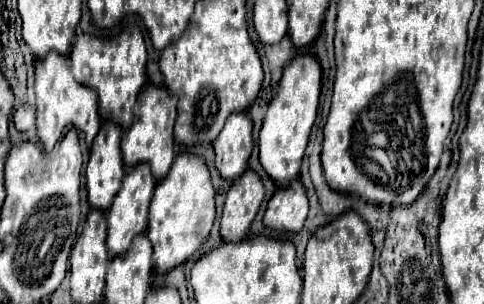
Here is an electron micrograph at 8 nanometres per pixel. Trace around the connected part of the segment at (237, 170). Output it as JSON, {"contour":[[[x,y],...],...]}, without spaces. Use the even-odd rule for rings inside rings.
{"contour":[[[247,111],[227,117],[227,123],[219,133],[219,139],[215,139],[213,149],[215,167],[219,169],[221,177],[237,179],[245,171],[253,151],[253,121],[249,119]]]}

